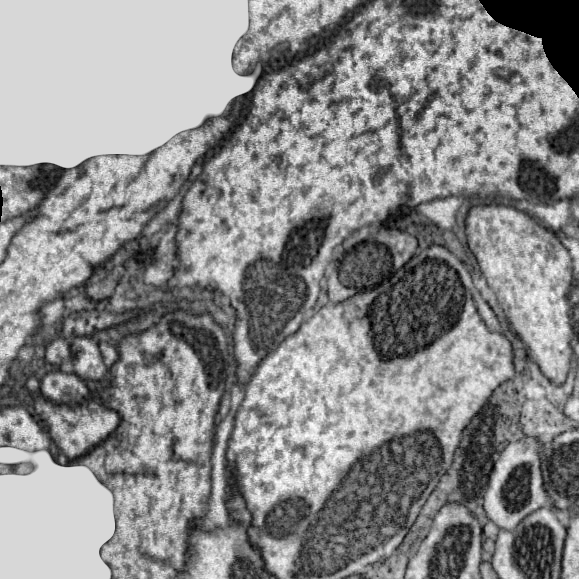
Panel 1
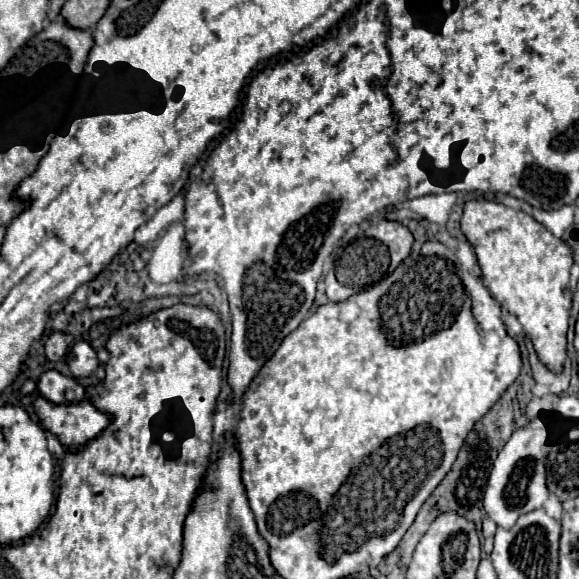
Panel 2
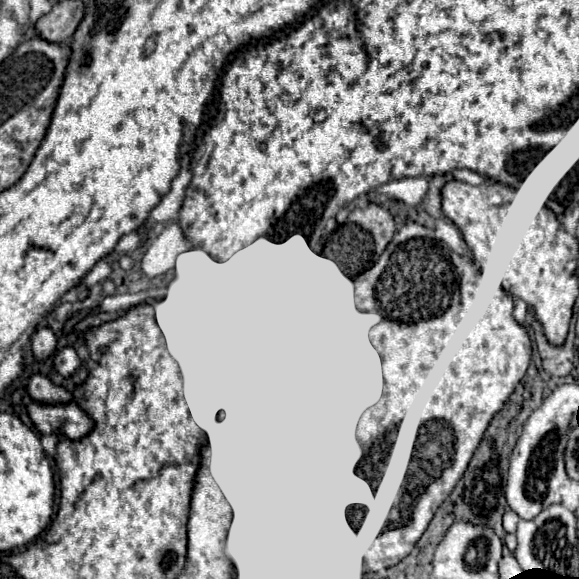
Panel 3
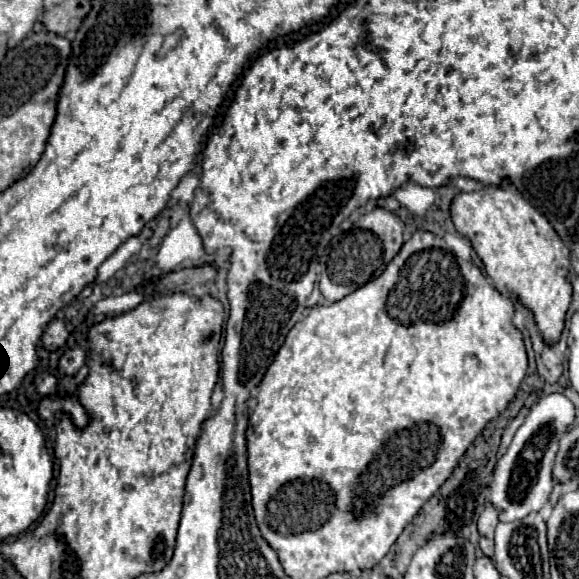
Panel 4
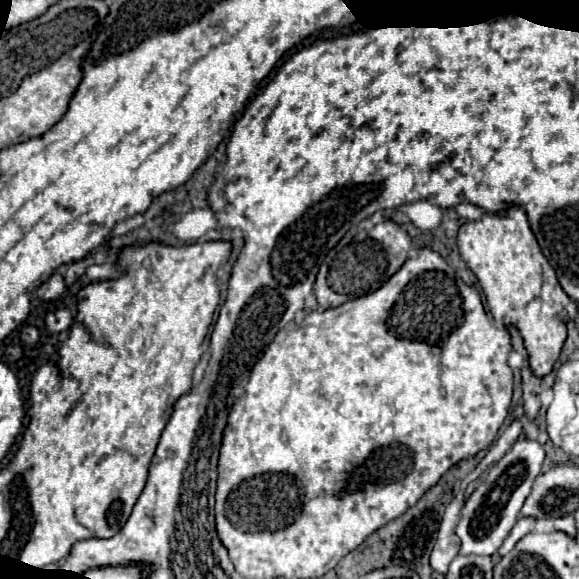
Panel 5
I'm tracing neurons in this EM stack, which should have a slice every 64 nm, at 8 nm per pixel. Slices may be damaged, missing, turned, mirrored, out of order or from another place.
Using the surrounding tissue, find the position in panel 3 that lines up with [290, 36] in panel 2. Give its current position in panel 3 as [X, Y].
[264, 28]

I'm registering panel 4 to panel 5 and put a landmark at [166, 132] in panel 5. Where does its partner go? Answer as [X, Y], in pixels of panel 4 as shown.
[140, 157]

